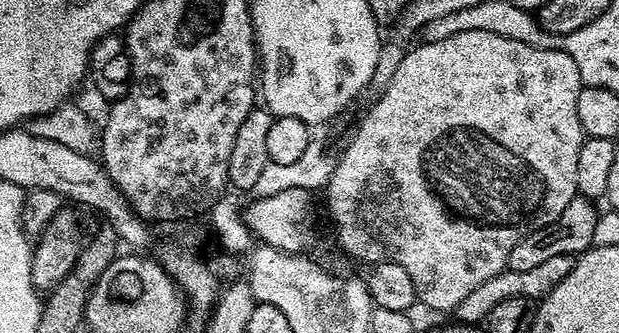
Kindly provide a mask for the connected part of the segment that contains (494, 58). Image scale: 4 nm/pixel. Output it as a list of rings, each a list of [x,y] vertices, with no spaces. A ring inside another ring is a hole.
[[[466,30],[462,34],[454,34],[450,38],[442,38],[442,42],[423,42],[417,43],[417,48],[412,48],[403,53],[401,62],[398,63],[396,73],[390,77],[387,83],[383,85],[384,93],[377,98],[372,104],[372,109],[365,114],[360,120],[360,125],[356,128],[356,133],[352,136],[352,141],[344,148],[344,153],[339,153],[333,173],[326,185],[326,193],[328,192],[328,216],[332,219],[332,224],[336,227],[336,240],[340,243],[340,248],[348,256],[353,256],[356,260],[361,260],[365,266],[373,264],[384,264],[385,262],[394,262],[398,266],[402,266],[402,270],[406,270],[406,274],[410,274],[410,279],[414,282],[414,290],[416,291],[417,301],[428,308],[433,308],[436,312],[451,313],[462,302],[462,298],[466,298],[478,286],[482,286],[482,282],[486,282],[486,278],[494,278],[498,273],[505,271],[510,258],[510,250],[514,250],[514,245],[522,238],[526,238],[526,234],[530,234],[536,228],[542,226],[550,226],[550,222],[554,222],[554,218],[558,218],[558,214],[562,214],[562,210],[566,210],[566,206],[570,206],[570,202],[578,194],[576,191],[576,183],[578,182],[578,150],[582,150],[585,142],[584,131],[578,122],[578,94],[582,87],[580,75],[578,74],[578,66],[574,63],[574,58],[570,58],[570,54],[566,54],[559,47],[539,48],[533,44],[526,42],[518,42],[514,38],[502,38],[502,34],[490,34],[490,30]]]

